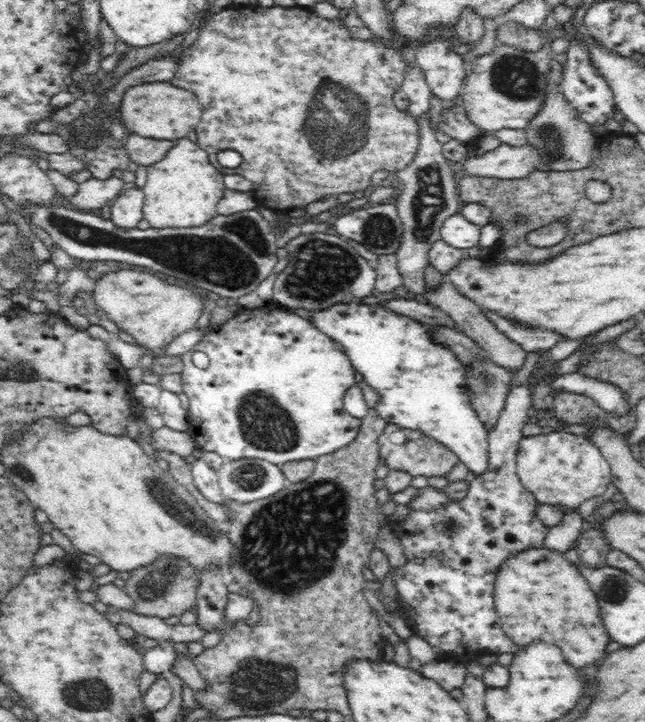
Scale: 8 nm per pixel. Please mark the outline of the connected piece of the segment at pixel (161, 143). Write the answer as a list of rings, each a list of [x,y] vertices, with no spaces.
[[[128,133],[125,138],[125,152],[136,164],[150,166],[160,162],[161,158],[175,145],[175,141],[144,138],[138,134]]]

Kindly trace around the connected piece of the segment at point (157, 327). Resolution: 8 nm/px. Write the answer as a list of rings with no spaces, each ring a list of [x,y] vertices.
[[[122,268],[101,277],[94,300],[110,314],[114,325],[118,324],[118,328],[130,332],[143,348],[152,348],[156,352],[180,334],[192,331],[205,309],[204,297],[199,293],[132,268]]]

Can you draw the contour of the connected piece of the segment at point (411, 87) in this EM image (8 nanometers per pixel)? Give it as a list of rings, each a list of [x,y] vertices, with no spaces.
[[[416,66],[411,72],[405,74],[401,90],[408,96],[410,105],[407,112],[411,117],[420,118],[431,109],[430,102],[433,94],[428,82],[425,81],[425,75]]]

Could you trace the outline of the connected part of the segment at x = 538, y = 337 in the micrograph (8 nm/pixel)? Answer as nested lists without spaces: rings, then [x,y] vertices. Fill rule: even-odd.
[[[483,308],[486,319],[494,325],[496,329],[503,332],[510,340],[518,343],[526,352],[547,352],[560,342],[566,342],[569,338],[560,335],[556,331],[548,329],[536,329],[508,321],[502,315]]]

